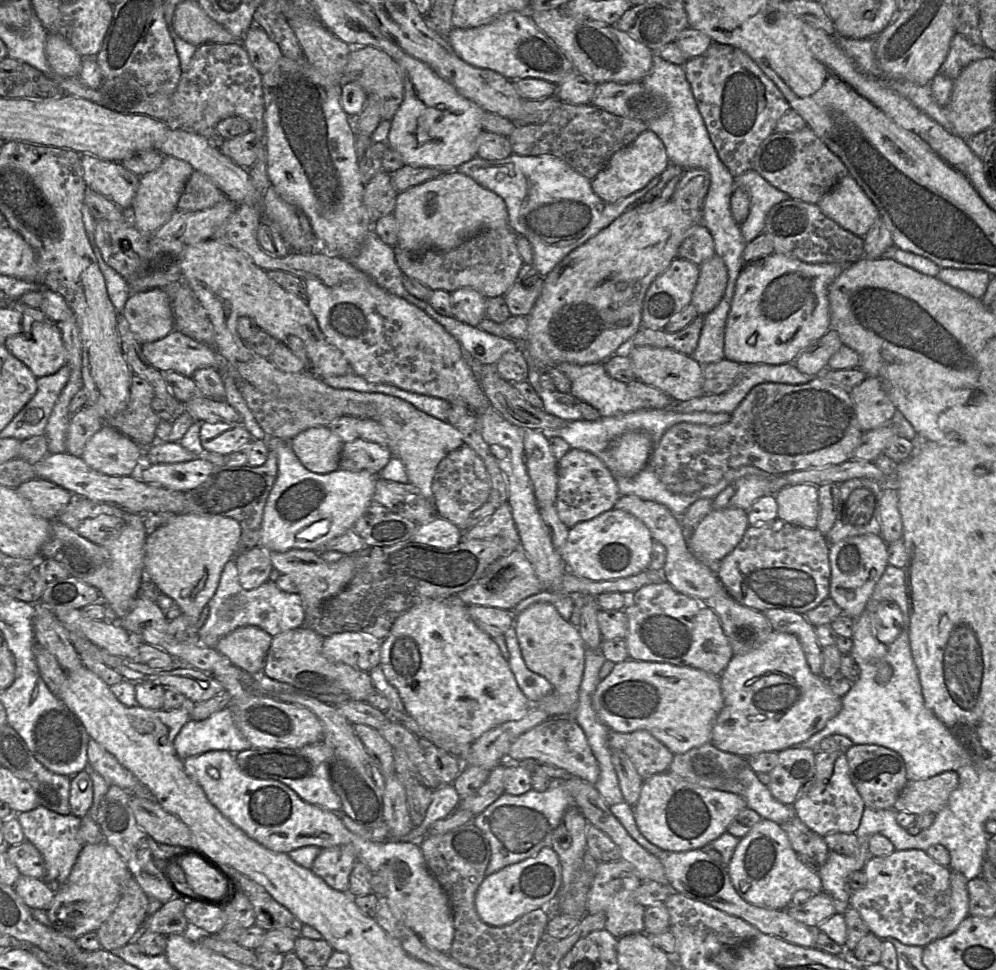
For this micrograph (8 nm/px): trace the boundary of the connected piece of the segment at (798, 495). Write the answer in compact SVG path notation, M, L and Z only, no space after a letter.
M797 484L783 487L775 495L777 518L790 524L816 528L819 518L818 487Z

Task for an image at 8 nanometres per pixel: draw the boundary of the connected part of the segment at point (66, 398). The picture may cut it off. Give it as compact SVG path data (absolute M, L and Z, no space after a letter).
M73 367L70 377L61 391L47 421L44 435L47 438L48 453L65 453L65 439L70 411L69 403L76 392L82 388L81 367Z

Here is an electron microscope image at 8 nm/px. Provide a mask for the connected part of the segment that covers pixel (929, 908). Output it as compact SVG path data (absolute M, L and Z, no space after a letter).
M909 849L894 850L888 856L870 857L863 871L867 876L866 885L852 892L850 907L856 909L871 933L882 940L894 938L905 945L925 947L941 937L951 914L951 869L940 865L926 851Z

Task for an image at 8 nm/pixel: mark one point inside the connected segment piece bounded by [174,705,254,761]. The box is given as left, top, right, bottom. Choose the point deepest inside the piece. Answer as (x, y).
(219, 731)

